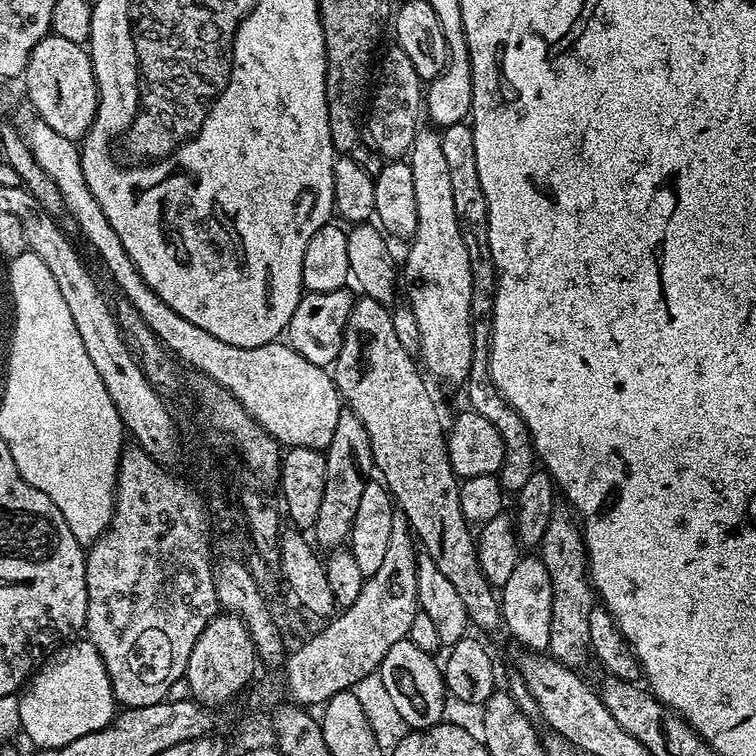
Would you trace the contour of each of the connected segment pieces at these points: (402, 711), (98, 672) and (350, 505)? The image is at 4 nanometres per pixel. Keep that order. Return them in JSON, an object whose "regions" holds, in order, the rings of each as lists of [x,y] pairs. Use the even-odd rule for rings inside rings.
{"regions":[[[[406,639],[402,642],[394,642],[382,658],[378,669],[380,684],[392,703],[392,708],[405,720],[412,730],[421,728],[433,728],[435,724],[443,721],[443,704],[446,697],[444,674],[437,657],[426,650],[418,650],[412,640]]],[[[73,638],[59,645],[33,671],[18,699],[19,731],[25,732],[37,749],[66,746],[74,738],[102,730],[118,715],[118,701],[100,651],[87,638]]],[[[351,410],[341,411],[338,426],[334,426],[334,438],[330,438],[330,446],[324,452],[324,457],[326,490],[322,490],[322,503],[318,509],[314,540],[321,549],[336,550],[343,545],[340,544],[343,540],[345,543],[352,535],[352,523],[354,514],[358,514],[362,490],[366,490],[371,477],[368,475],[373,475],[374,472],[370,434],[366,434],[366,426],[362,426],[360,419]]]]}

